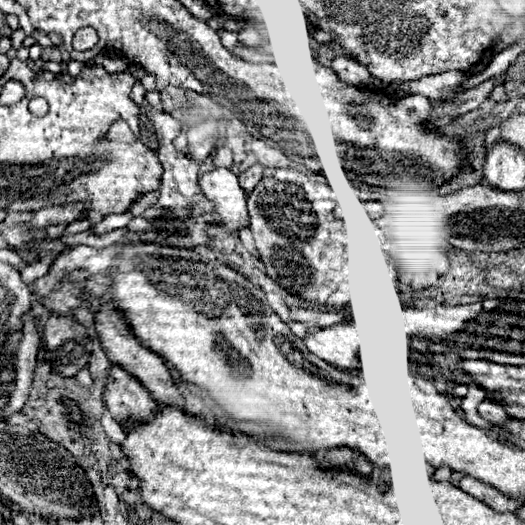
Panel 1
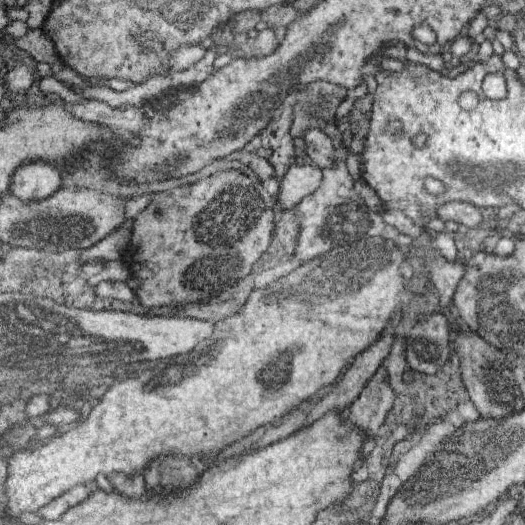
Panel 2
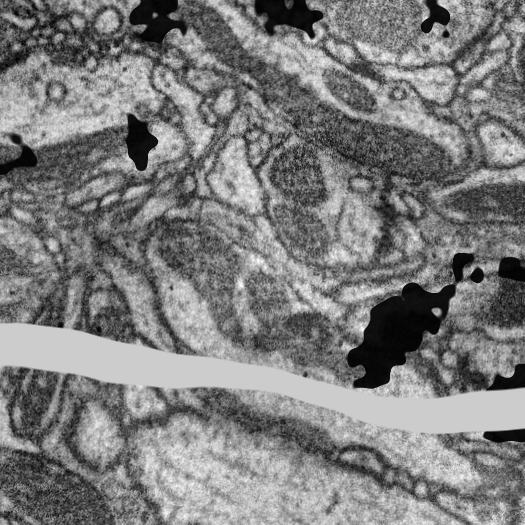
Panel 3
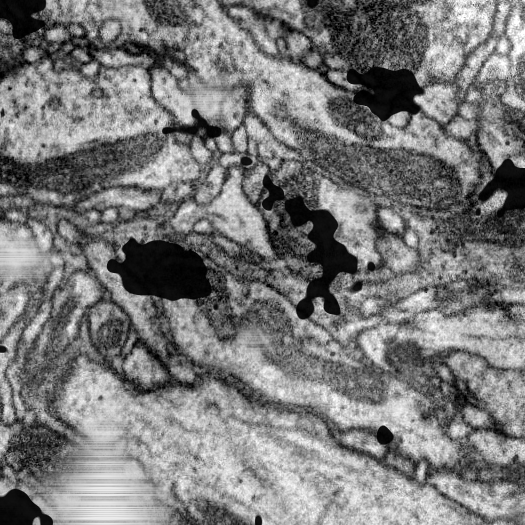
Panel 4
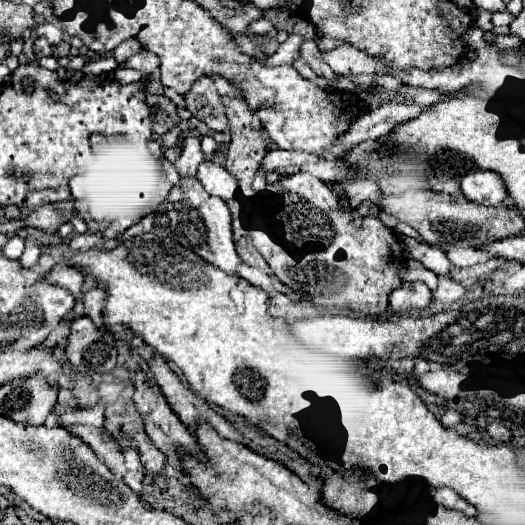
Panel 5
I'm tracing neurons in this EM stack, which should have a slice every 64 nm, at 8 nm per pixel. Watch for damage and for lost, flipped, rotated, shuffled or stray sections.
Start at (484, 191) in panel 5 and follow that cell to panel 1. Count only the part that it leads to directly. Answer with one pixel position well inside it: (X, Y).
(508, 168)

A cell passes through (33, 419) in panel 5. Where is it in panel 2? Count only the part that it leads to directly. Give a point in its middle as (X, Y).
(492, 391)

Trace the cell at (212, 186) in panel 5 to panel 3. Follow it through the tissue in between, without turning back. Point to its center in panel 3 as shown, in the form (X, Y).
(233, 181)

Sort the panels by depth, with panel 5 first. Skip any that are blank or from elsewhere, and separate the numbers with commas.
5, 2, 1, 3, 4

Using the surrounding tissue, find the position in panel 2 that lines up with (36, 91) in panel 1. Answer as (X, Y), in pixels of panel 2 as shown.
(470, 86)

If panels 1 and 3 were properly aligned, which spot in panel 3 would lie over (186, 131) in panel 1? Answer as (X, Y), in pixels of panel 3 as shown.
(204, 106)

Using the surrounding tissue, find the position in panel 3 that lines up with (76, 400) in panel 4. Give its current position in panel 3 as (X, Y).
(74, 433)

